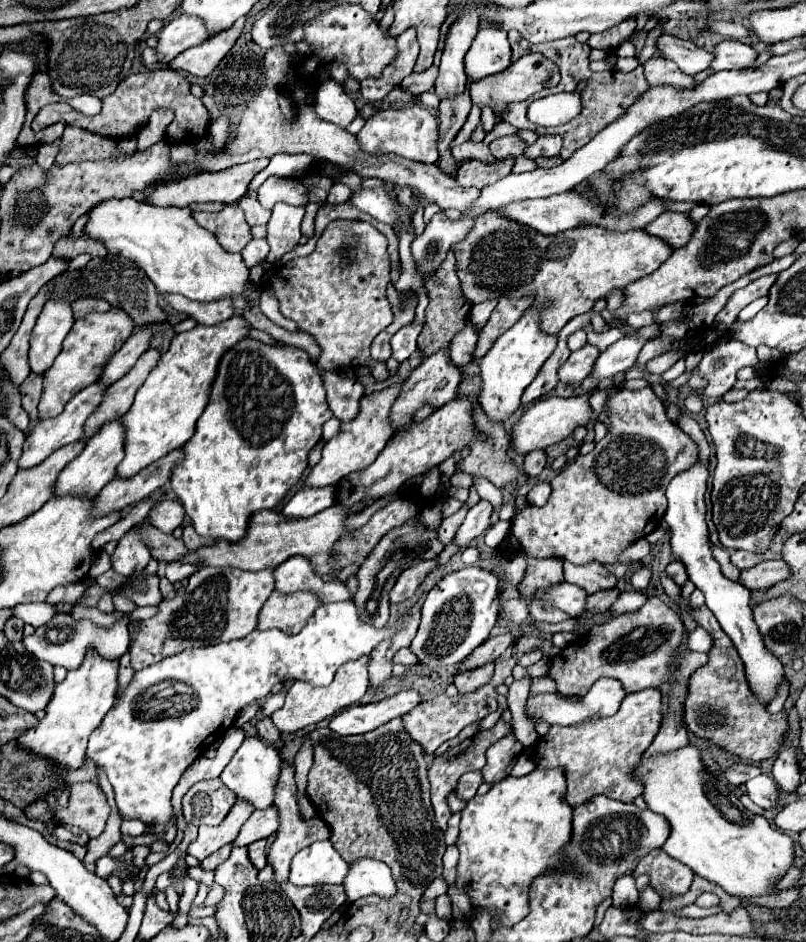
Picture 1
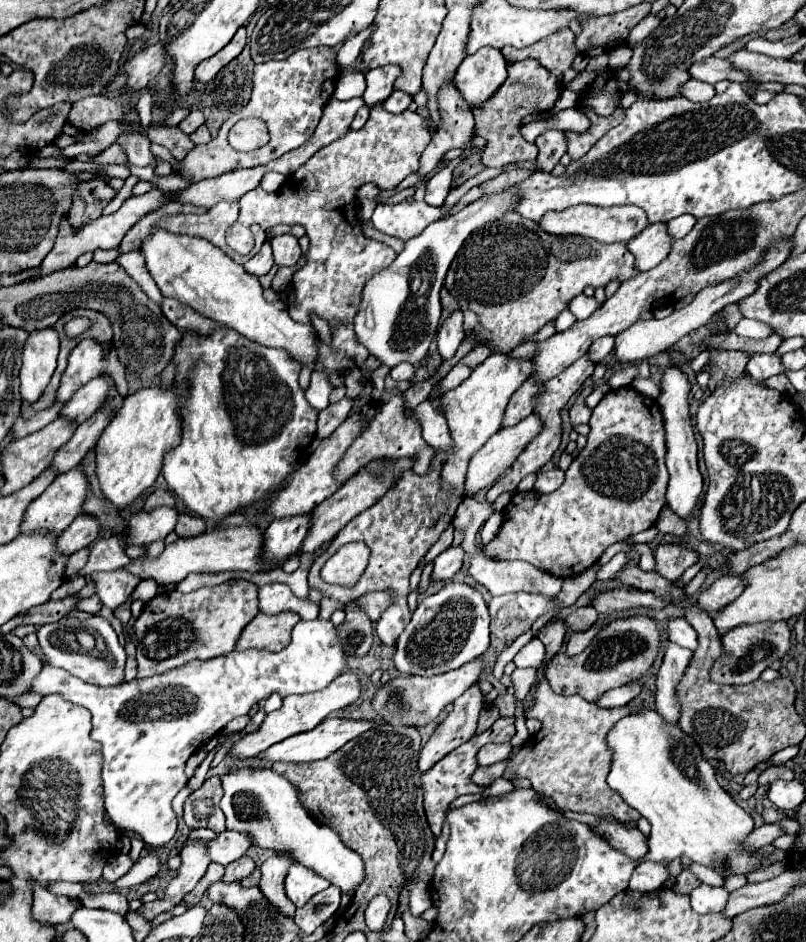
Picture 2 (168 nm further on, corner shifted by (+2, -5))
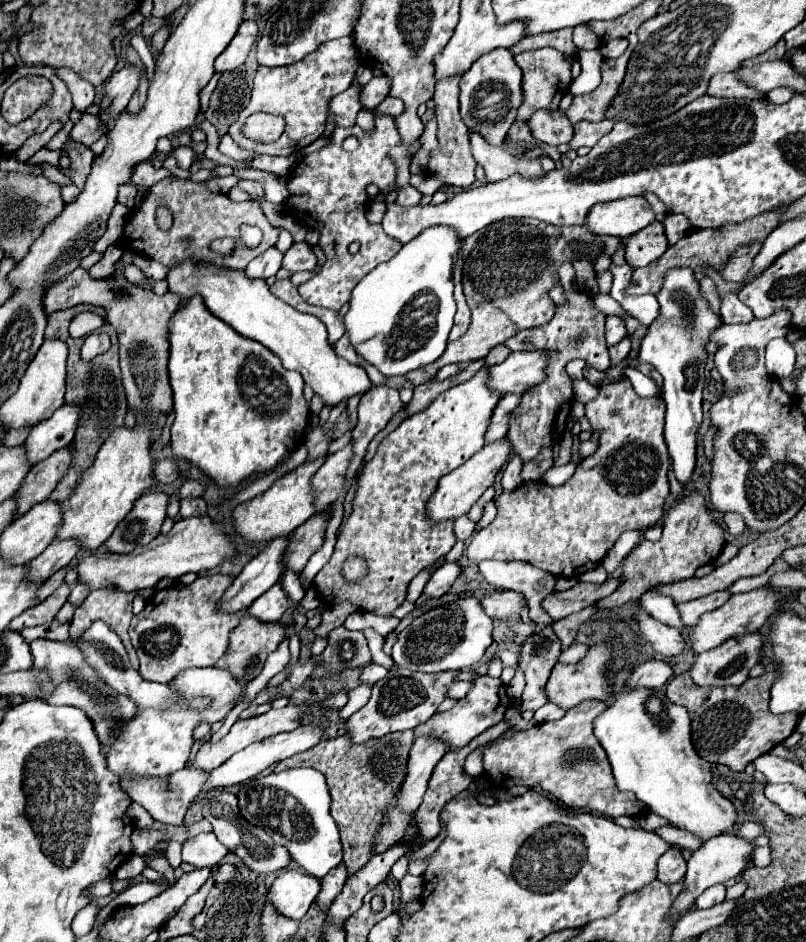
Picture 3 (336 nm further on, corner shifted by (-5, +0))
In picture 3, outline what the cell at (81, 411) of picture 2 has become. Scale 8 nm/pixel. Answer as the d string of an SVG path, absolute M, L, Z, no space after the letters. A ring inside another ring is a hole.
M64 403L60 409L54 411L50 419L40 421L36 429L32 427L32 433L24 441L24 445L28 445L26 451L30 463L38 463L48 455L52 455L56 449L70 445L78 425L80 425L80 405Z

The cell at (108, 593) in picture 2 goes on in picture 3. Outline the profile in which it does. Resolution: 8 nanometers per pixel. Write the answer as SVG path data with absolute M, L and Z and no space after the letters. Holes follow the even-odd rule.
M96 589L92 591L86 601L74 611L74 619L70 621L70 639L76 641L84 629L92 625L92 621L102 619L106 621L124 641L126 651L130 655L132 667L138 669L138 657L132 649L128 637L128 625L132 619L132 599L136 593L124 593L120 589Z

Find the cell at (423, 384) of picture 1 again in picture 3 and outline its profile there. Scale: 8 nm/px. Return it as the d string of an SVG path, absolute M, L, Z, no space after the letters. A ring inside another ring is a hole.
M350 441L344 449L336 451L326 459L326 463L318 469L318 473L312 477L312 487L316 489L316 509L318 513L324 511L328 505L332 505L338 495L346 487L346 469L352 461L352 447Z

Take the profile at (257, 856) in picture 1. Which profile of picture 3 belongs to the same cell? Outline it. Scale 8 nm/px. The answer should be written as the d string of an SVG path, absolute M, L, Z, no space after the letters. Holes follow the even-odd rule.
M222 863L218 867L218 873L216 873L216 883L228 883L236 871L238 871L238 867L234 867L230 863Z

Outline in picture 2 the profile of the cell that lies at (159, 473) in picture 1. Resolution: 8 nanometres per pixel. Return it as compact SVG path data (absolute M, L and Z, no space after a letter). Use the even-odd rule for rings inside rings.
M77 516L77 520L59 534L57 538L57 552L59 554L75 554L81 548L87 548L97 538L99 522L89 516Z

